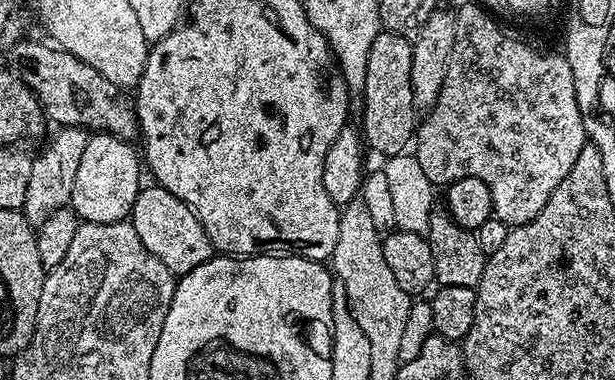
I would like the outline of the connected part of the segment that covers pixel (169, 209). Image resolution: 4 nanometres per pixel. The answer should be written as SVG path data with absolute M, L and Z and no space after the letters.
M149 183L135 199L135 207L131 214L131 224L139 235L143 247L163 263L174 275L190 273L195 267L214 256L215 250L207 239L207 231L203 231L203 223L194 215L193 209L183 203L183 199L175 199L171 191L162 185Z

